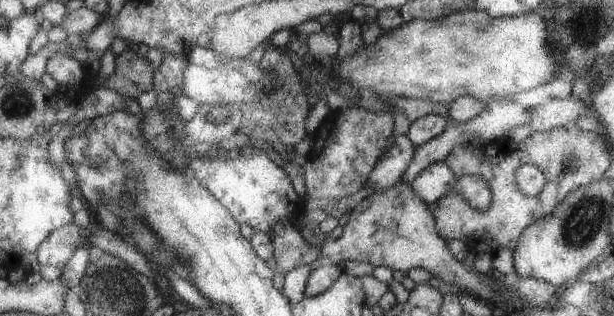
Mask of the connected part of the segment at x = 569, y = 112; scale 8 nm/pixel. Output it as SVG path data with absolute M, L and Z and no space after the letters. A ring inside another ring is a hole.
M553 98L544 104L537 104L529 111L529 121L526 122L534 131L549 130L552 128L571 127L580 115L586 113L586 105L582 101Z

